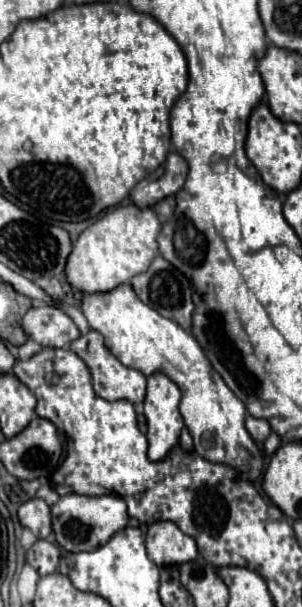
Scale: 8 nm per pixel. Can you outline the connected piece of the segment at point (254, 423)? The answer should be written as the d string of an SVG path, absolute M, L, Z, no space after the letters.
M247 416L245 428L253 436L253 440L257 440L259 444L271 434L271 424L267 420L259 420L259 418L253 418L253 416Z

